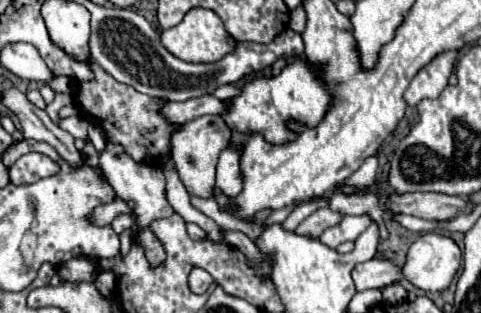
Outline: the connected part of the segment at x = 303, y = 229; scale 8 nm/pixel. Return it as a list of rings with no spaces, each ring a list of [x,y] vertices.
[[[320,208],[312,216],[308,216],[304,222],[298,224],[294,230],[296,234],[308,234],[310,238],[318,238],[326,228],[336,226],[342,220],[342,216],[330,208]]]

